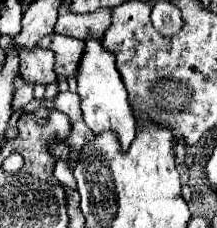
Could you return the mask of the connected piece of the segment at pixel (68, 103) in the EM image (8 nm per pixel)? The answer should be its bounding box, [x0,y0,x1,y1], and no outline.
[53,91,83,123]

